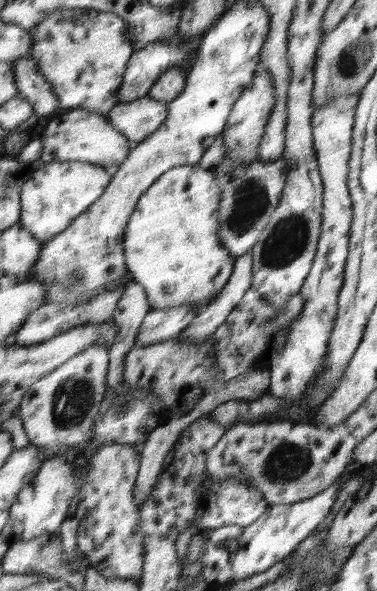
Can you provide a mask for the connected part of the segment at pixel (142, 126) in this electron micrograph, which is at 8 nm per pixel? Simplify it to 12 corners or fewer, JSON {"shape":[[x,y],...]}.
{"shape":[[143,97],[106,114],[138,144],[167,119],[168,103]]}

